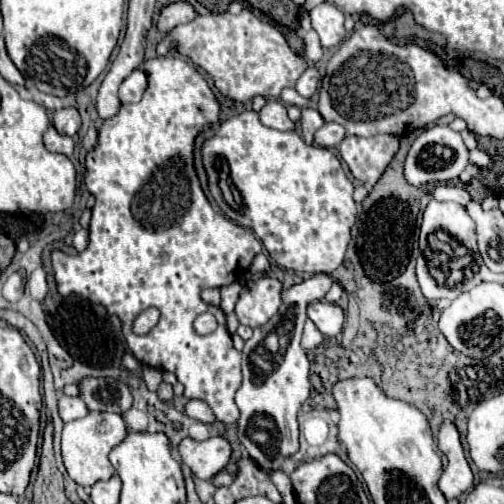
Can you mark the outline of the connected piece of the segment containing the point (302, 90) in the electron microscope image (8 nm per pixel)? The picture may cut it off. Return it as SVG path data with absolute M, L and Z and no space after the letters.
M309 65L309 69L299 77L295 89L299 91L299 95L309 99L317 91L317 85L319 85L319 73L317 73L317 69L313 65Z

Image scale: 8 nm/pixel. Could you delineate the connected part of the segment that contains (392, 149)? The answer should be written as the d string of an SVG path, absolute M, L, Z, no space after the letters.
M347 135L339 145L339 153L353 177L361 181L367 189L371 189L377 183L377 177L381 177L381 173L397 153L399 141L401 139L395 135Z

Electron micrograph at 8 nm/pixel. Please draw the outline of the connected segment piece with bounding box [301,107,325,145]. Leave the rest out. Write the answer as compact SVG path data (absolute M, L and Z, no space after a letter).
M303 109L303 117L301 117L301 129L303 129L303 139L305 139L305 143L307 145L311 145L313 143L313 135L315 135L315 131L323 125L325 121L323 121L323 117L319 115L319 111L317 109Z

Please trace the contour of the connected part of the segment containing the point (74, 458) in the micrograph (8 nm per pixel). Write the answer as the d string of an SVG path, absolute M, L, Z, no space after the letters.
M91 411L87 417L65 423L61 449L63 449L63 463L69 477L81 487L93 487L97 481L107 481L115 469L109 461L109 451L119 445L127 435L125 421L119 413L105 413L105 411Z

